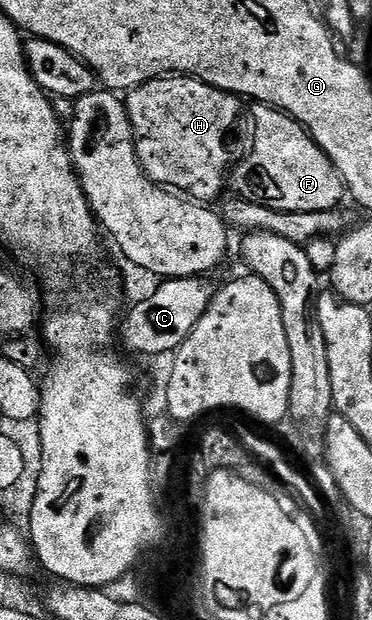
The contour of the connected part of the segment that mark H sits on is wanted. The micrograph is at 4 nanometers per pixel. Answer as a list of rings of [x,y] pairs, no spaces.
[[[183,74],[159,76],[132,89],[127,93],[126,107],[142,170],[161,188],[175,190],[198,204],[219,201],[228,167],[246,152],[243,106],[241,97],[233,92],[223,92]]]

